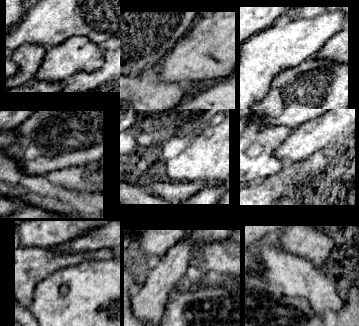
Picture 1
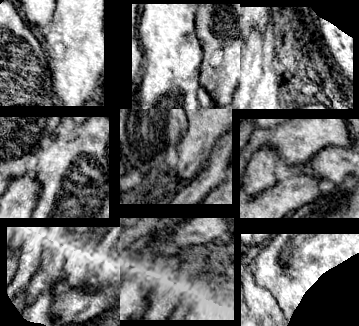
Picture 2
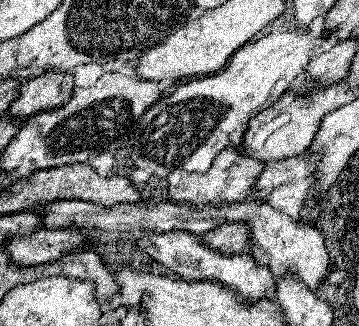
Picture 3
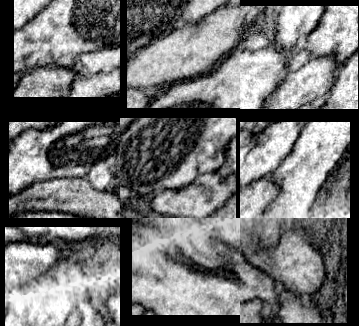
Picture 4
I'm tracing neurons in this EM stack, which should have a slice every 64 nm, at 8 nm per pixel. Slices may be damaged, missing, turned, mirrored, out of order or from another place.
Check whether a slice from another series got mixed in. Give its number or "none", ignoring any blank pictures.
none

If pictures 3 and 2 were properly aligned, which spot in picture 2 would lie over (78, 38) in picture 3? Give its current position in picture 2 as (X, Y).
(3, 152)

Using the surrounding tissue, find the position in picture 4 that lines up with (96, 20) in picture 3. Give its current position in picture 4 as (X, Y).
(101, 9)

